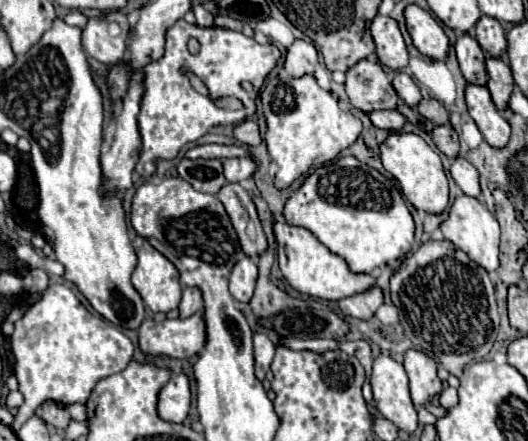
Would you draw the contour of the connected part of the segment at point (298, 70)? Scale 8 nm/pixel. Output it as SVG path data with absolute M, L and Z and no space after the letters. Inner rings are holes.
M296 39L288 49L284 57L284 69L292 77L302 77L306 73L314 73L314 67L318 65L318 53L312 43L306 43L302 39Z

